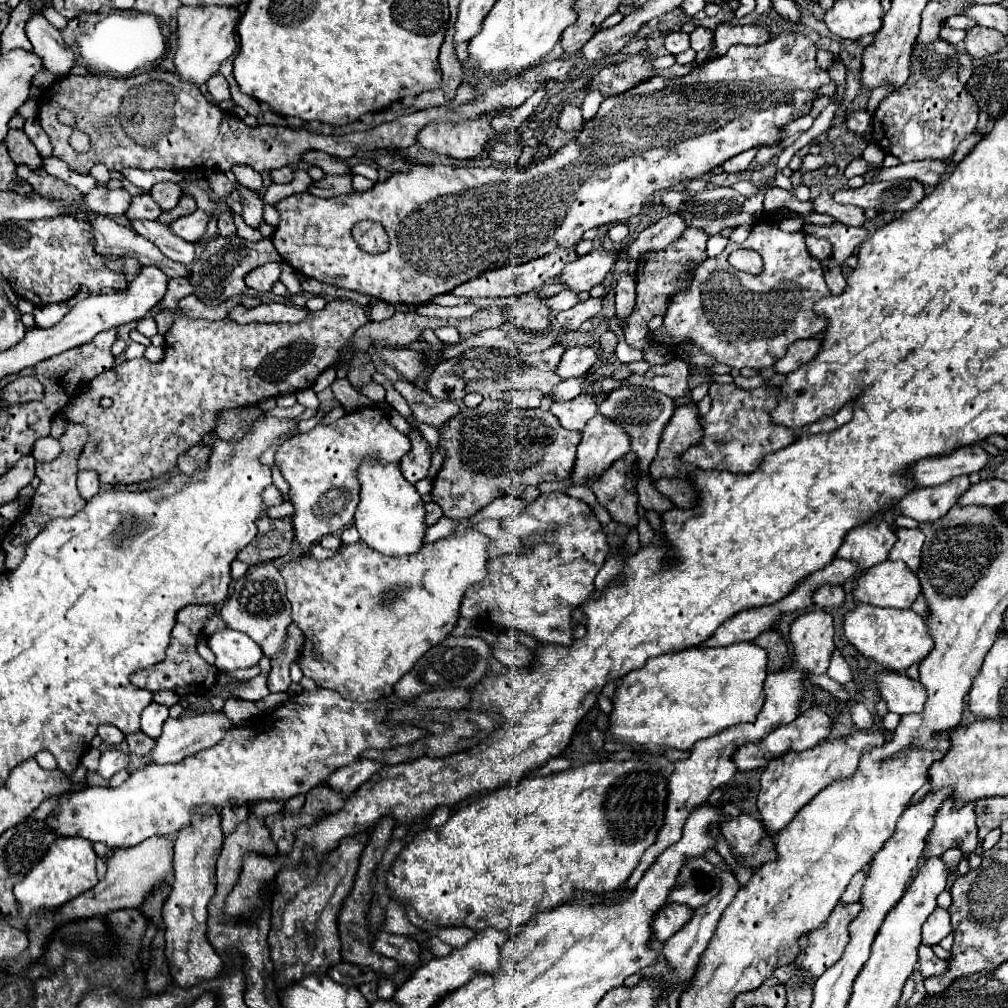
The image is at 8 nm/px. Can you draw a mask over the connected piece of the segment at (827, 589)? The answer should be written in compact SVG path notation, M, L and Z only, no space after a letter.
M822 585L814 591L812 601L818 607L838 607L844 601L844 589L840 585Z

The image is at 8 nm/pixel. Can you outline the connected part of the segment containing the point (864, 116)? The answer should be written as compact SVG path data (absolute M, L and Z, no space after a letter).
M856 109L844 119L844 125L856 133L866 135L866 141L870 141L870 123L872 123L872 117L864 109Z

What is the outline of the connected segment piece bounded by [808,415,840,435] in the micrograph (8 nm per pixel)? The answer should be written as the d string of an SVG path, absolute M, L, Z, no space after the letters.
M830 415L830 417L822 417L822 419L814 421L812 425L808 425L808 433L814 435L814 433L820 433L820 431L832 431L836 427L840 427L840 425L836 425L834 415Z

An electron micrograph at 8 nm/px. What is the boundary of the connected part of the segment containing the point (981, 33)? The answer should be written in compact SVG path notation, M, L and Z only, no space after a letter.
M976 25L966 31L964 45L966 45L966 51L974 59L980 59L980 57L992 55L994 51L1002 49L1006 45L1006 37L1002 33L998 33L996 29L986 29L986 27Z

